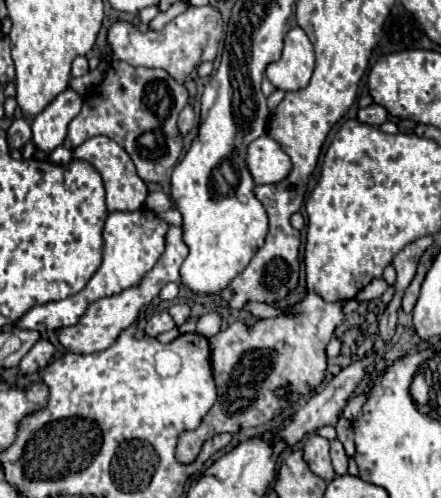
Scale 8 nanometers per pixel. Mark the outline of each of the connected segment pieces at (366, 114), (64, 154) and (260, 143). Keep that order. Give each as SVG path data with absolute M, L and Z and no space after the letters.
M372 104L368 108L360 108L358 110L358 120L364 122L364 124L380 126L382 122L386 122L386 118L388 118L388 112L382 106L378 106L378 104Z
M58 146L58 148L50 154L50 160L52 160L54 164L68 164L68 162L72 160L72 152L70 152L68 148L64 148L64 146Z
M260 136L248 144L248 170L254 184L274 184L288 176L292 164L288 154L270 136Z

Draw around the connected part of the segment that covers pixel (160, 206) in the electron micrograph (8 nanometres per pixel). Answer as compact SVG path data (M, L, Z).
M150 192L144 206L148 210L156 210L156 212L164 212L164 210L174 208L174 204L172 204L172 200L170 200L170 196L166 192Z

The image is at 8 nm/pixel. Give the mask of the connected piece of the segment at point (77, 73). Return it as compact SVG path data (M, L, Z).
M78 56L72 62L72 78L80 78L84 74L88 74L88 58L86 56Z

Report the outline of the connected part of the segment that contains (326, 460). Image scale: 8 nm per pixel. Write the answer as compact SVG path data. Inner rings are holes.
M318 434L306 436L304 448L302 448L304 450L304 460L306 460L308 468L316 476L324 478L326 482L330 482L336 476L334 468L332 468L332 462L330 462L330 456L328 456L328 448L330 448L328 440L322 438L322 436L318 436Z

